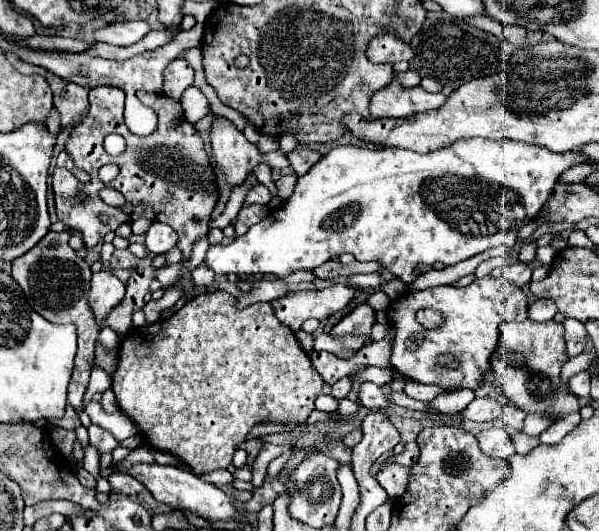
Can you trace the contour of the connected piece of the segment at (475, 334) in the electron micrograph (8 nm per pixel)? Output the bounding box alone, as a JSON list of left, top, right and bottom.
[389,276,527,388]

